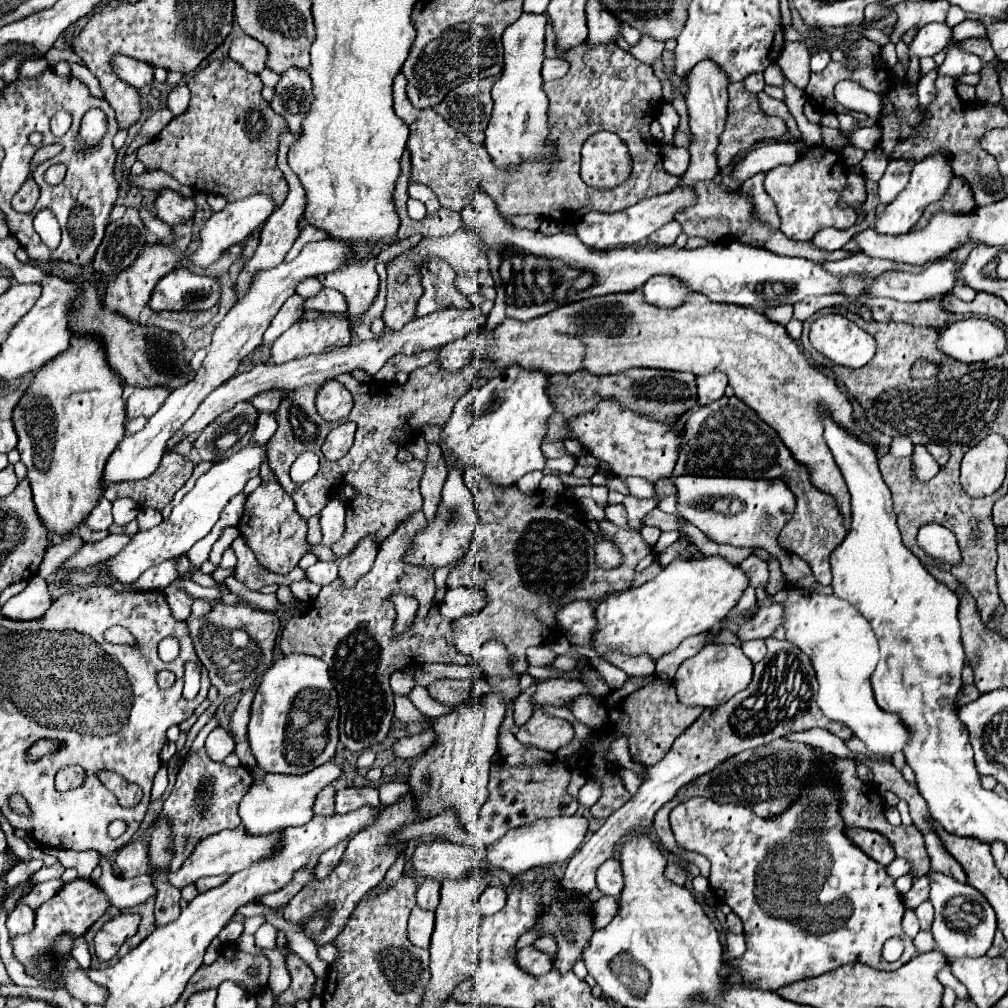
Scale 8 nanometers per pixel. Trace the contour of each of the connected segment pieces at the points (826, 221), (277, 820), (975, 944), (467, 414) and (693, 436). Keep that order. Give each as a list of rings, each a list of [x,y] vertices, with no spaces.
[[[826,146],[808,148],[792,166],[776,166],[766,174],[764,180],[766,192],[770,192],[780,214],[780,230],[792,238],[808,242],[812,236],[826,228],[846,230],[856,222],[856,210],[852,206],[840,206],[840,196],[846,188],[846,164],[844,158]]]
[[[326,762],[322,768],[314,768],[302,776],[286,774],[268,774],[262,782],[252,784],[246,796],[240,802],[240,818],[250,836],[268,836],[272,832],[284,830],[288,826],[302,826],[312,820],[312,804],[316,794],[340,776],[340,768],[332,762]]]
[[[928,872],[928,876],[932,878],[930,882],[930,900],[934,904],[934,924],[932,924],[932,934],[936,940],[936,946],[940,952],[944,952],[950,958],[966,958],[966,956],[984,956],[988,952],[988,948],[992,946],[994,940],[994,932],[996,932],[996,914],[992,910],[992,906],[988,904],[988,900],[972,886],[968,884],[960,884],[954,878],[946,876],[946,874],[938,874],[938,872]]]
[[[518,364],[508,366],[500,376],[480,388],[468,390],[454,406],[444,426],[442,444],[456,458],[462,470],[474,464],[492,482],[508,486],[532,470],[544,470],[540,444],[548,432],[548,420],[554,404],[548,394],[550,376],[540,370],[526,370]]]
[[[736,396],[722,398],[718,402],[712,402],[708,406],[702,406],[698,412],[690,414],[686,428],[684,428],[684,440],[680,444],[678,462],[674,466],[672,476],[656,480],[654,498],[636,498],[626,496],[624,506],[628,512],[628,522],[632,528],[642,528],[642,518],[658,504],[660,498],[674,494],[674,478],[694,474],[694,476],[738,476],[738,478],[784,478],[792,492],[796,494],[798,506],[794,512],[794,518],[782,528],[778,536],[778,546],[782,550],[788,550],[792,554],[798,554],[802,560],[806,560],[820,584],[830,584],[832,572],[830,572],[830,552],[842,538],[846,536],[844,516],[840,514],[838,502],[834,502],[834,496],[818,490],[810,480],[810,468],[796,462],[792,452],[786,448],[786,444],[780,440],[780,436],[762,422],[752,408],[744,406]]]

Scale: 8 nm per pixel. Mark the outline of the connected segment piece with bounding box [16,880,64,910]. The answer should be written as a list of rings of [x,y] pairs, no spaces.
[[[48,880],[42,884],[36,884],[28,894],[24,894],[16,904],[26,904],[32,910],[38,910],[40,904],[44,904],[46,900],[50,900],[54,894],[58,894],[58,890],[64,886],[62,880]]]

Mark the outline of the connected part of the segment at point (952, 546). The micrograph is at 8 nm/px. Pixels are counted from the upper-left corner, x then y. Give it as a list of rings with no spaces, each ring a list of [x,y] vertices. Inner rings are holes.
[[[922,524],[918,532],[918,546],[932,558],[950,564],[950,566],[960,566],[962,564],[962,554],[958,540],[952,530],[948,530],[942,524]]]

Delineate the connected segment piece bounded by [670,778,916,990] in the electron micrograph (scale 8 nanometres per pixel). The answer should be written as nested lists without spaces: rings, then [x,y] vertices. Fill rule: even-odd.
[[[816,778],[798,804],[792,804],[790,810],[770,820],[754,816],[750,808],[740,804],[718,804],[702,796],[682,802],[670,814],[676,842],[710,860],[712,870],[708,880],[712,894],[742,918],[746,954],[728,964],[724,972],[728,974],[738,966],[746,984],[778,990],[792,982],[856,962],[878,970],[896,970],[916,954],[912,938],[902,930],[904,906],[902,896],[894,888],[894,880],[886,874],[882,864],[868,858],[844,836],[844,822],[838,814],[840,800],[830,786],[834,786],[832,780]],[[892,936],[902,938],[904,954],[896,962],[886,962],[882,958],[882,944]]]

